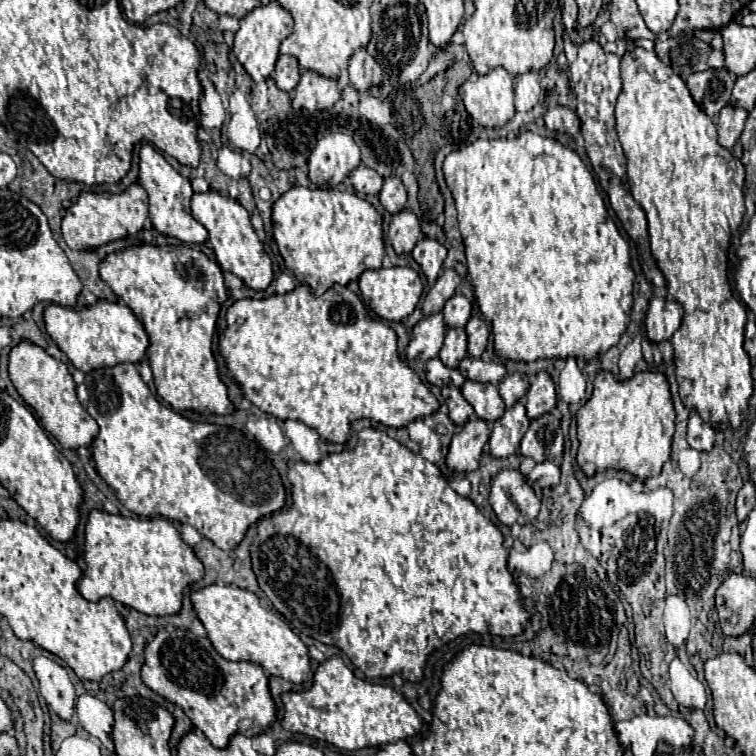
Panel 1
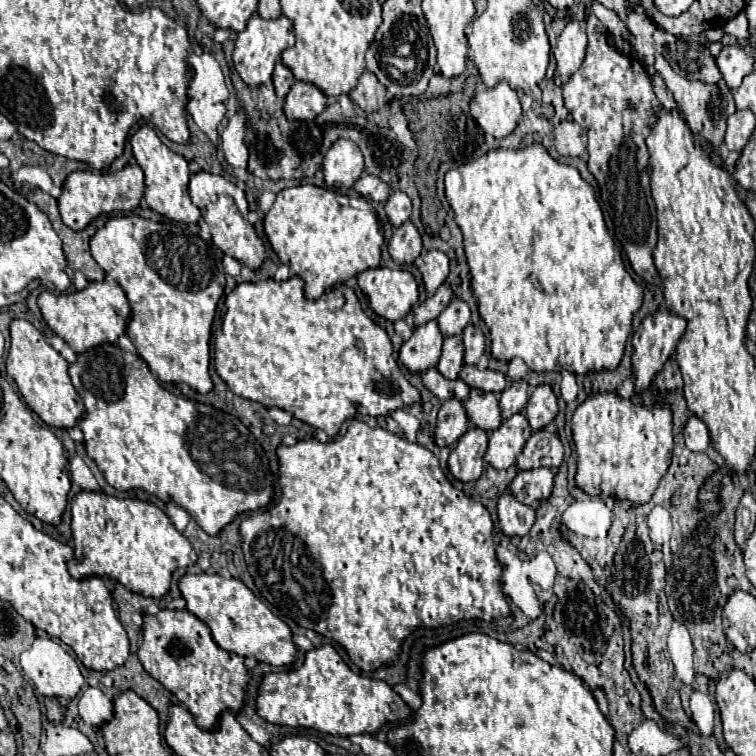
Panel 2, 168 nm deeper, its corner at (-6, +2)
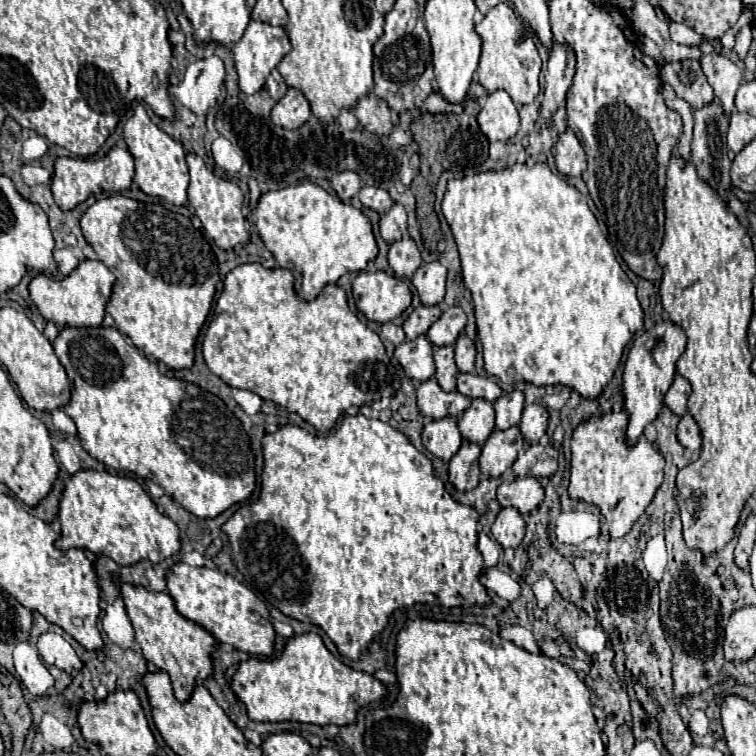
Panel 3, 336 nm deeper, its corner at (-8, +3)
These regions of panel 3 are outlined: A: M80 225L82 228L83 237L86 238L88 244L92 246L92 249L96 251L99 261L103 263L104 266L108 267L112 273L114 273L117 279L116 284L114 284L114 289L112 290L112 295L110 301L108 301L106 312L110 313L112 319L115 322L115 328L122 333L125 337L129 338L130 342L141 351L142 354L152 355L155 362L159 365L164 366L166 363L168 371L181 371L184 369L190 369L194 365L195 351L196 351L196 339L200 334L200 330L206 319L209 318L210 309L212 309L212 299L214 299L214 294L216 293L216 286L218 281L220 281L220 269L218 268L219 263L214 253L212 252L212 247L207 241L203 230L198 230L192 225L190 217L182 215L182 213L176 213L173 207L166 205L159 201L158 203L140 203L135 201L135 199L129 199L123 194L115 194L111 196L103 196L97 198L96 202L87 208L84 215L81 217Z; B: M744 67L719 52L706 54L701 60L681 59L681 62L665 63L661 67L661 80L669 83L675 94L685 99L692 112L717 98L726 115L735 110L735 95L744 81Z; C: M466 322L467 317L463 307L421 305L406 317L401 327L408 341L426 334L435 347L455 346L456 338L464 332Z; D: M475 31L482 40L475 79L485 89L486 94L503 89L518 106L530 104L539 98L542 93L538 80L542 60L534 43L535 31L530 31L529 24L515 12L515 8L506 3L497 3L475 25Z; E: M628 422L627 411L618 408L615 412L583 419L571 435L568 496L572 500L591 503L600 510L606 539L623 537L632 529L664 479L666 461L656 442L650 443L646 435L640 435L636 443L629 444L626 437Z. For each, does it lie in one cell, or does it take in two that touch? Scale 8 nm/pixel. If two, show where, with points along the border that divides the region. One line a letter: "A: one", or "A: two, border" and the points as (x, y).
A: one
B: two, border (700, 60), (699, 63), (706, 81), (713, 89), (715, 97)
C: two, border (444, 308), (438, 318), (427, 329), (426, 333)
D: one
E: one

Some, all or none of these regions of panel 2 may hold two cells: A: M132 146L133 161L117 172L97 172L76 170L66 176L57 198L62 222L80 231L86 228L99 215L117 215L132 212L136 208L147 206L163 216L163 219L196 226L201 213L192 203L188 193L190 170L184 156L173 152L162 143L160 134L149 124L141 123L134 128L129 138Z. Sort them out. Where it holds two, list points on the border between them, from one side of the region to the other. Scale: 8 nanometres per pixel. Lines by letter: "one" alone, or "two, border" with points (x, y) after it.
A: two, border (132, 161), (139, 166), (143, 174), (144, 187), (141, 199), (143, 203)

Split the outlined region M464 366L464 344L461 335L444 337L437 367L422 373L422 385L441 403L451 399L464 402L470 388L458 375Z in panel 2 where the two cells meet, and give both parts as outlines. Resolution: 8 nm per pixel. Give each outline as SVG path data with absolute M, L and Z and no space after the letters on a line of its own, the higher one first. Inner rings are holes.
M461 335L444 337L437 369L447 380L457 380L464 366L464 344Z
M437 367L430 368L421 375L422 385L429 392L432 392L434 397L441 403L451 399L463 403L468 398L470 388L460 378L457 378L457 380L444 379L444 376L441 376L438 372Z

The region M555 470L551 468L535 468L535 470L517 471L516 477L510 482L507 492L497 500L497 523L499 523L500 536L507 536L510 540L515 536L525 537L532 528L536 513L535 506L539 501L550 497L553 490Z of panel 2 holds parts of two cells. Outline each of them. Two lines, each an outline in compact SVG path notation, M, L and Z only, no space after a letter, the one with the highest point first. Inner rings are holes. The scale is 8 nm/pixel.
M545 467L517 471L516 477L507 488L507 492L510 492L518 502L535 507L539 501L550 497L554 477L555 470Z
M505 492L497 500L497 516L500 536L507 536L506 539L510 540L515 536L527 536L534 524L536 513L534 507L518 502L510 492Z

